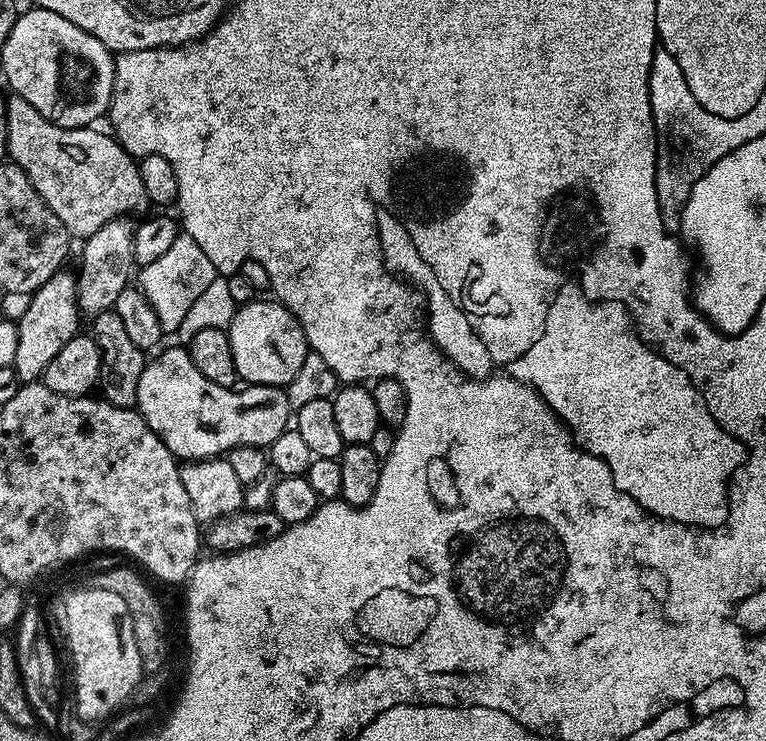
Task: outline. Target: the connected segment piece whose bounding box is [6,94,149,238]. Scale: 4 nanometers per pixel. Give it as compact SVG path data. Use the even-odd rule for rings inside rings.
M15 94L6 100L6 134L8 135L8 156L11 163L23 170L30 178L34 190L58 214L62 226L73 237L87 238L96 230L102 230L111 220L127 217L147 205L148 194L142 184L142 174L137 161L121 146L115 135L99 132L99 127L63 128L38 114L26 98Z

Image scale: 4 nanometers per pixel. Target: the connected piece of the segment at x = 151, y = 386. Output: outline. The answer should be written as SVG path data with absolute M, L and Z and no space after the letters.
M175 346L176 348L168 348L161 356L156 356L145 363L142 370L142 378L138 378L138 398L136 399L136 408L141 416L150 426L150 430L154 430L154 434L158 434L158 438L162 438L162 442L170 451L177 461L187 462L189 460L211 460L213 458L223 457L225 454L232 451L238 446L254 446L255 448L267 449L269 444L274 442L274 438L278 438L278 434L289 431L290 421L294 416L294 409L288 402L287 391L283 387L278 388L265 388L261 384L249 384L241 387L239 390L236 388L223 388L214 382L210 382L210 378L206 378L202 374L202 370L198 370L198 366L194 366L194 362L190 358L187 347Z

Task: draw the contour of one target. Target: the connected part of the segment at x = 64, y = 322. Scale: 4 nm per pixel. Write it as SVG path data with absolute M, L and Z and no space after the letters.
M61 270L50 278L36 292L31 293L32 301L26 306L26 314L16 324L18 330L18 350L14 353L12 367L16 370L17 381L36 382L41 379L50 366L50 361L81 331L80 320L82 313L80 303L76 301L77 277L68 273L68 270Z

